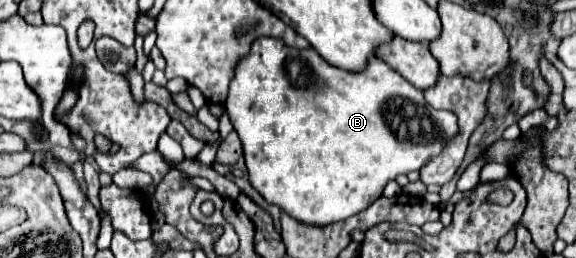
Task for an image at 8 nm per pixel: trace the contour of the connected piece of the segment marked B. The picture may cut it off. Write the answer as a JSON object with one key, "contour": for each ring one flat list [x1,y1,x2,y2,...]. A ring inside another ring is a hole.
{"contour":[[260,37,260,39,252,41,250,53,244,59,240,59,238,67,234,69,234,77,232,77,232,83,228,87,228,99,226,99,224,107,228,111,228,117,234,125,240,141,242,141,246,167,250,171,250,183,264,195,264,199,268,203,278,205,294,219,308,223,308,225,330,225,336,221,344,221,348,217,356,215,358,211,366,209,372,201,376,201,382,195,384,185,390,179,396,179,400,173,410,173,410,171,420,169,430,157,434,157,442,151,444,141,448,141,450,137,454,137,458,133,458,123,456,123,454,113,432,109,424,101,424,93,420,89,412,87,404,77,400,77,392,67,388,67,380,57,372,55,368,59,368,65,364,71,352,73,352,71,338,69,338,67,326,63,314,49,292,49,284,41,272,39,272,37]]}

